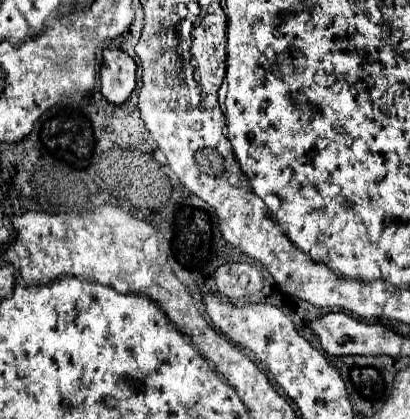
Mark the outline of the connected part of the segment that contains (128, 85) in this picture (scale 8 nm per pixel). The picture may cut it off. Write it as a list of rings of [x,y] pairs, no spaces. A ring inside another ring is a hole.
[[[105,50],[101,66],[101,94],[121,106],[137,86],[137,64],[123,50]]]

